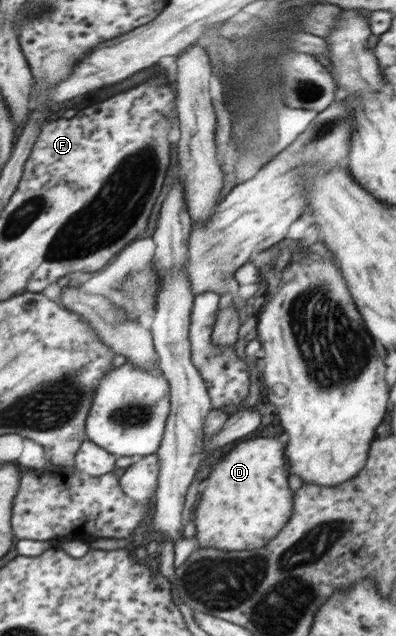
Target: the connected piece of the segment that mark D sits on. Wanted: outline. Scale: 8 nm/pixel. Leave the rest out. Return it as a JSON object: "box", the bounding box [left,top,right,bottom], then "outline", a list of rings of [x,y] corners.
{"box":[194,437,293,551],"outline":[[[256,437],[243,441],[211,467],[209,484],[199,493],[200,501],[194,513],[196,538],[200,547],[225,551],[253,551],[265,547],[289,521],[293,513],[293,491],[289,489],[285,467],[284,438]]]}

